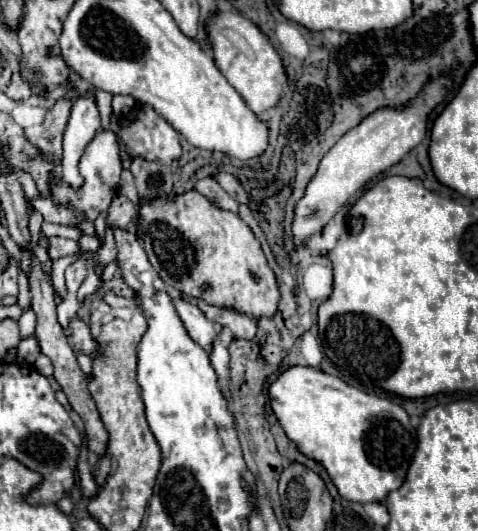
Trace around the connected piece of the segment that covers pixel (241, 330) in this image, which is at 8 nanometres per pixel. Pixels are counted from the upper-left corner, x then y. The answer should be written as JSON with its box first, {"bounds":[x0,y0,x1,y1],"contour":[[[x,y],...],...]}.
{"bounds":[183,296,258,339],"contour":[[[183,296],[185,301],[193,303],[206,315],[208,321],[212,323],[218,323],[220,327],[224,329],[230,329],[232,335],[236,339],[254,339],[256,337],[256,331],[258,331],[258,325],[254,319],[248,319],[246,315],[240,315],[232,309],[220,309],[220,307],[212,307],[208,303],[204,303],[202,299],[194,299],[187,296]]]}

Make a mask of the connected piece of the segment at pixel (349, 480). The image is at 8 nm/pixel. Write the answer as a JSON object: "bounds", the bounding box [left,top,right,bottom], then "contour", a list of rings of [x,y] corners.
{"bounds":[268,367,418,503],"contour":[[[290,367],[268,387],[268,393],[272,411],[276,413],[288,439],[294,441],[304,455],[320,461],[326,467],[344,499],[356,503],[380,503],[386,501],[390,491],[404,483],[418,439],[416,429],[410,425],[408,413],[400,405],[392,403],[387,397],[364,393],[339,377],[312,367]]]}

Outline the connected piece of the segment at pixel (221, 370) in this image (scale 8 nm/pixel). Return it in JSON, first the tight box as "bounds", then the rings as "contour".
{"bounds":[210,339,228,397],"contour":[[[220,339],[214,343],[214,349],[210,351],[210,363],[220,379],[220,387],[224,391],[224,395],[228,397],[228,349],[222,347]]]}

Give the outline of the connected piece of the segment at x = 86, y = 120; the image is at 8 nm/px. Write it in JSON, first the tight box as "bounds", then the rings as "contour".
{"bounds":[62,97,100,189],"contour":[[[80,97],[72,105],[72,113],[64,131],[64,159],[62,159],[62,183],[72,189],[80,189],[84,177],[78,171],[78,161],[100,129],[100,113],[92,99]]]}

